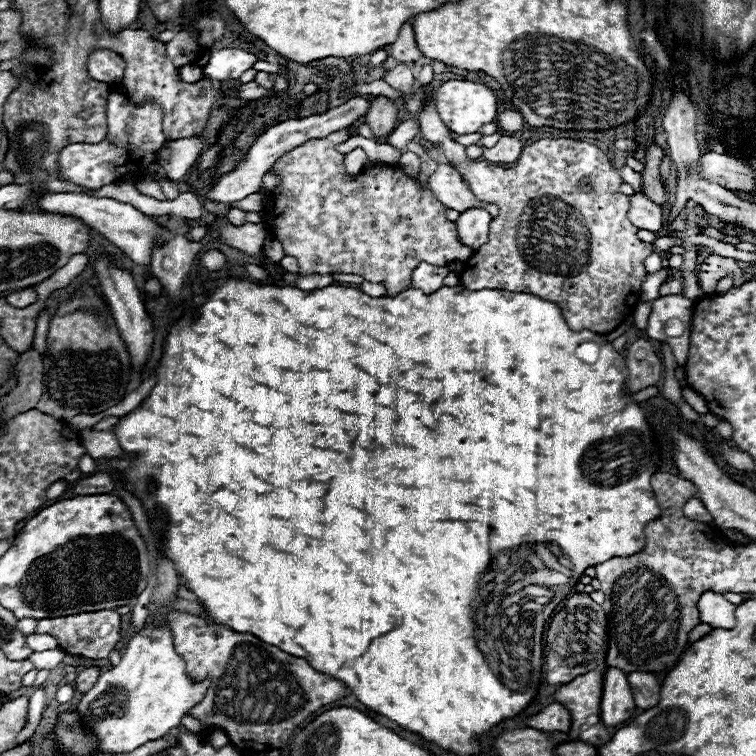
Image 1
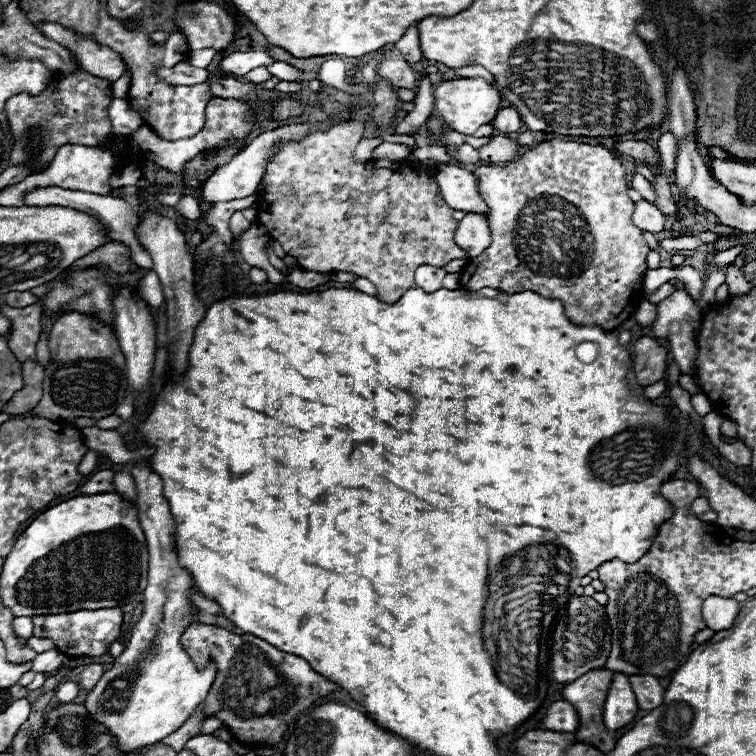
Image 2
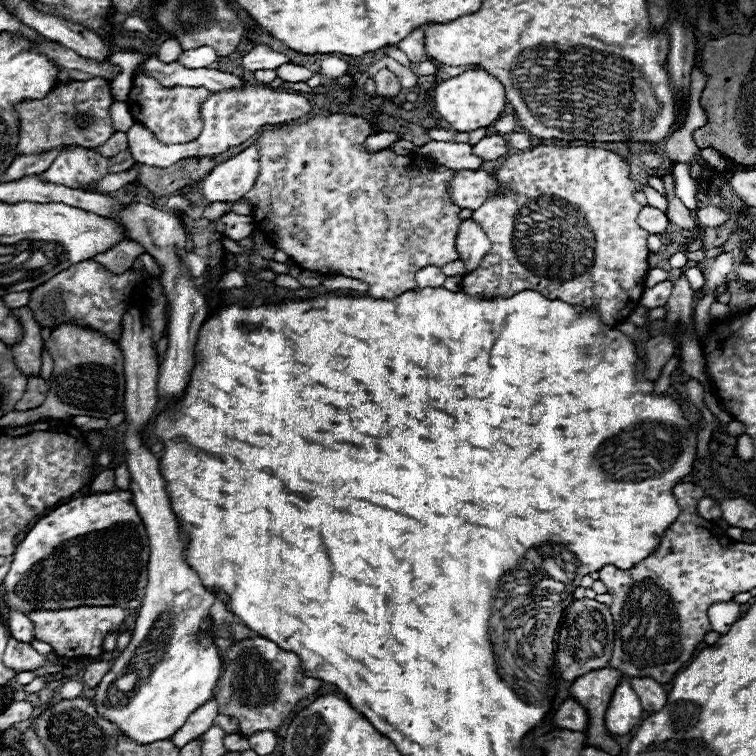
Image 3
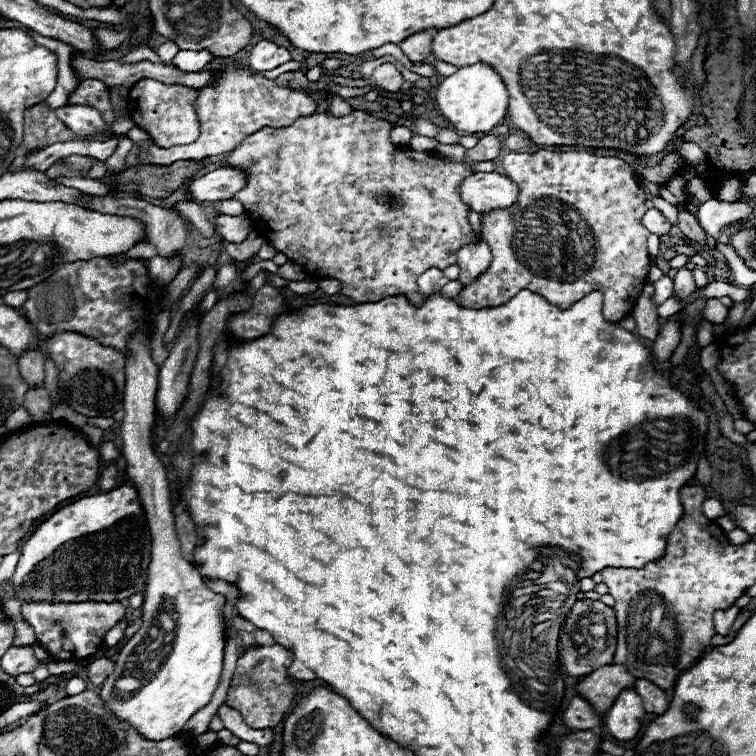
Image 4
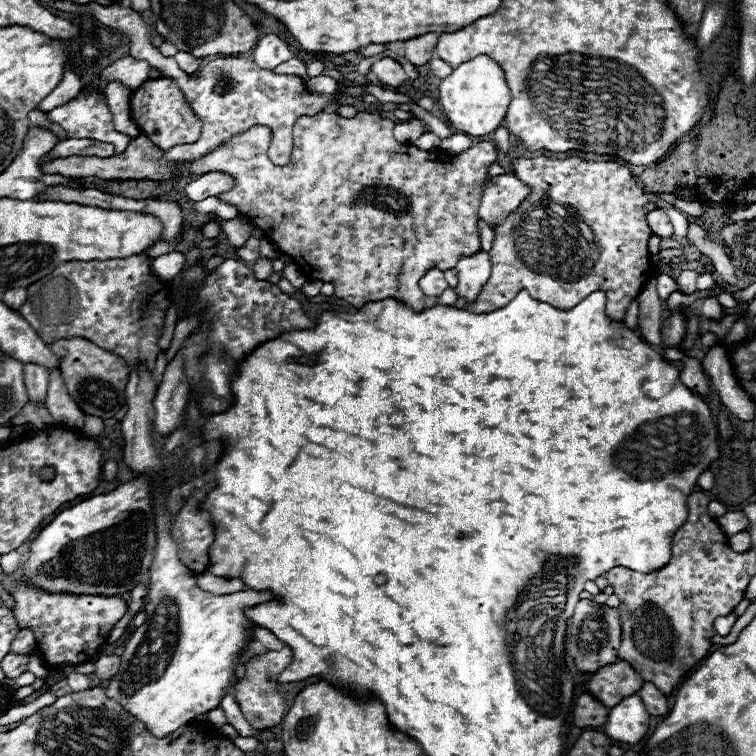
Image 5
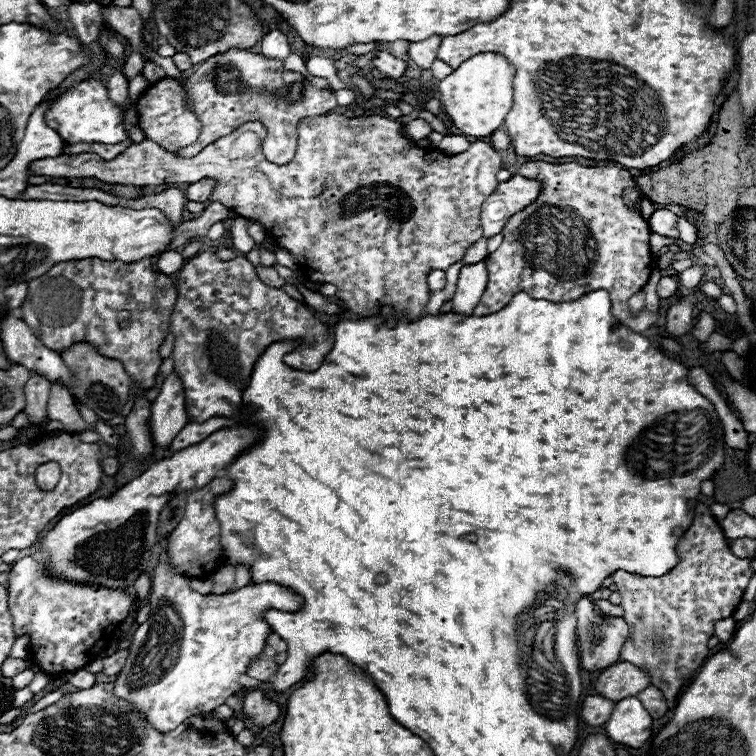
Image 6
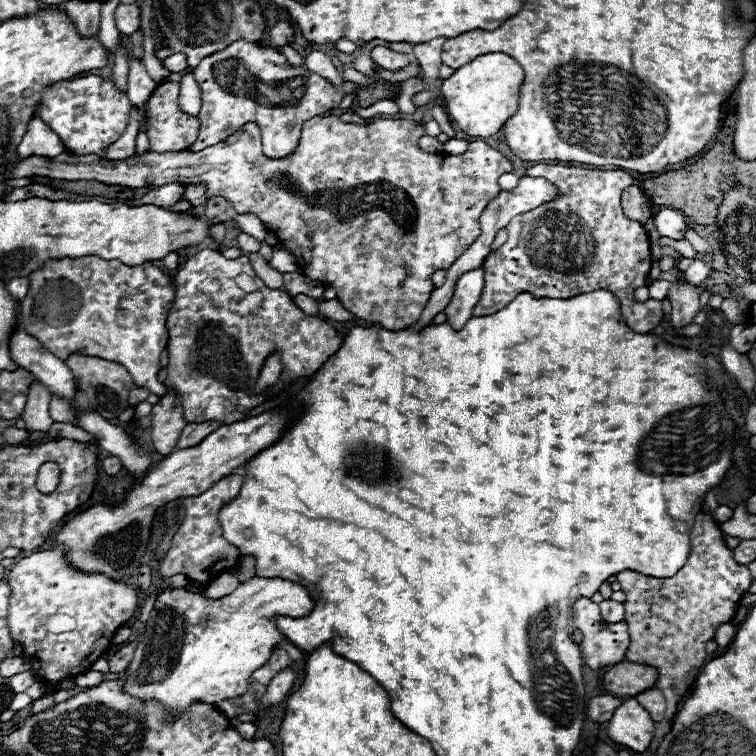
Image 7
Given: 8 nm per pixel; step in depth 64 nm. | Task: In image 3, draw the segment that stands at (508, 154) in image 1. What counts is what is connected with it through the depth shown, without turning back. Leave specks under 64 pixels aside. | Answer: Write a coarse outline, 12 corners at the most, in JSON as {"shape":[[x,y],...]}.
{"shape":[[504,136],[482,138],[474,154],[482,160],[498,160],[510,154]]}

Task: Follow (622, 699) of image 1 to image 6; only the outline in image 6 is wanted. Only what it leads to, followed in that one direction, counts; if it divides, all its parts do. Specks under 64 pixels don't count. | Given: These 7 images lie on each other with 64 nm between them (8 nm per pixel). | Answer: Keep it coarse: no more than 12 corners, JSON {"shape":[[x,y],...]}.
{"shape":[[636,696],[620,700],[604,726],[632,748],[652,736],[652,716]]}

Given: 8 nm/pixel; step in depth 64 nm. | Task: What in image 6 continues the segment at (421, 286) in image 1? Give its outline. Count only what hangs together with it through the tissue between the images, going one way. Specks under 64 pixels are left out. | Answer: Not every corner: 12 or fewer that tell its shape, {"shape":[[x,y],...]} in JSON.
{"shape":[[444,270],[428,274],[428,290],[436,292],[446,286]]}

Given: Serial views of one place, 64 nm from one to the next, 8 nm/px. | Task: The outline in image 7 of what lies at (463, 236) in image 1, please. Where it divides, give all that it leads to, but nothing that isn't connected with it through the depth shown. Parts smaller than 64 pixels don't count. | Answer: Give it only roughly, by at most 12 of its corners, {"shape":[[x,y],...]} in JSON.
{"shape":[[482,268],[464,272],[446,306],[448,322],[460,330],[484,288]]}

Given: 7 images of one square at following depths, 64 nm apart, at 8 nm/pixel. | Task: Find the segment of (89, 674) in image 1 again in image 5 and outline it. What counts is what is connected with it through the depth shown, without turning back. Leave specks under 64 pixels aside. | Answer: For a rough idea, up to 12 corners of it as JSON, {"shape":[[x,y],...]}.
{"shape":[[100,656],[94,676],[110,680],[120,668],[120,656]]}

